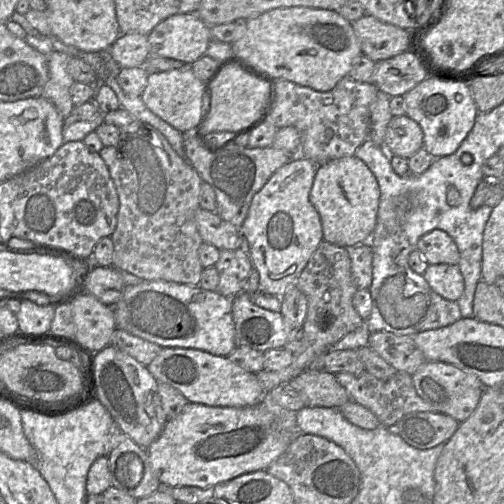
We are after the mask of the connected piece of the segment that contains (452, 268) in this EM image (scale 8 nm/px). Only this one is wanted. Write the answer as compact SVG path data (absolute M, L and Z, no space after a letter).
M428 265L422 274L429 286L441 297L457 301L464 291L464 279L458 265Z

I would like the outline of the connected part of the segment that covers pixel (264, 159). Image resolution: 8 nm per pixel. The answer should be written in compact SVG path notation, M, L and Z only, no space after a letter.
M183 133L185 159L199 173L202 180L214 189L217 198L216 213L225 221L241 228L251 205L254 195L263 188L269 178L281 166L295 157L273 146L265 148L239 147L231 144L221 151L211 151L195 134Z

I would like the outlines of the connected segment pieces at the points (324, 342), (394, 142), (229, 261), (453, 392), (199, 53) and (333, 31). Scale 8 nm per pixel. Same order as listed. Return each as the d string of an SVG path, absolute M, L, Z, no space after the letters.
M322 240L297 278L295 286L306 296L308 301L306 319L302 327L306 348L300 354L294 355L293 361L288 367L279 371L263 370L255 374L264 394L280 384L288 383L307 370L313 360L328 351L345 335L359 328L364 322L352 303L353 296L358 289L351 274L348 248Z
M393 116L384 137L384 147L390 156L409 158L423 147L424 134L420 125L408 117Z
M245 247L236 250L221 250L220 258L214 265L219 273L217 292L227 298L234 298L241 292L246 291L246 284L250 272L254 268L252 260Z
M426 361L411 377L414 388L422 400L430 404L435 412L448 415L458 422L464 422L470 417L485 390L476 376L444 362Z
M196 13L172 15L147 35L149 56L192 64L206 55L212 40L210 27Z
M305 6L274 8L260 14L257 17L247 19L245 21L244 35L241 38L237 39L236 41L232 42L231 46L233 50L233 55L230 56L229 58L249 63L254 68L254 70L259 74L272 80L284 79L292 81L301 86L307 86L320 92L332 90L338 84L339 81L346 77L349 74L350 70L352 69L355 58L362 53L358 38L355 35L352 23L350 21L343 18L337 11L334 10L312 8Z

